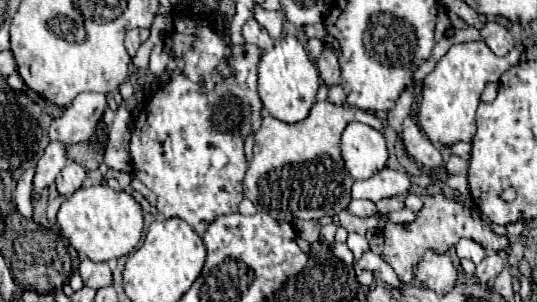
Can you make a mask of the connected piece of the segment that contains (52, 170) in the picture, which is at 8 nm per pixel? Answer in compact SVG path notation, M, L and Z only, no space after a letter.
M59 140L49 142L49 146L45 148L45 154L37 162L33 194L39 196L43 188L53 184L55 178L59 176L59 172L65 168L65 164L67 164L67 144L59 142Z

